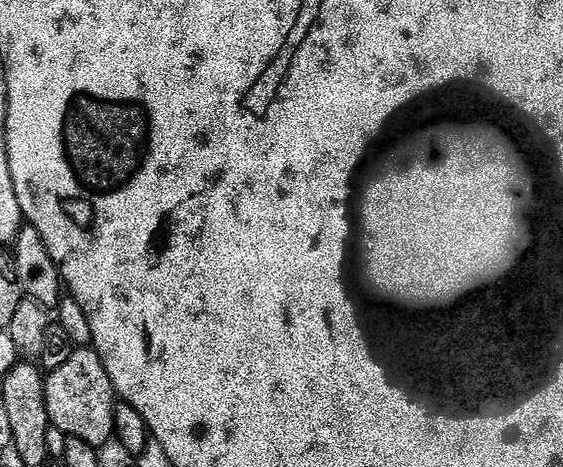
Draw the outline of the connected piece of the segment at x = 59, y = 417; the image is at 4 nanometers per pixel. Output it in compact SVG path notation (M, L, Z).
M78 348L74 352L75 354L68 355L51 374L45 375L46 411L51 427L58 429L67 438L79 438L93 448L101 448L116 430L114 385L93 348Z

